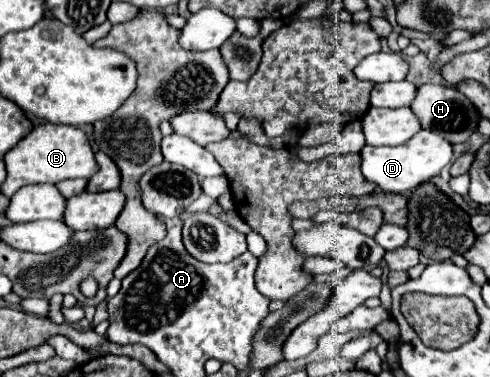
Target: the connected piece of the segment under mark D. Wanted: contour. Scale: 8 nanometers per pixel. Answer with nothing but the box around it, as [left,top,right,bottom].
[360,130,452,192]

